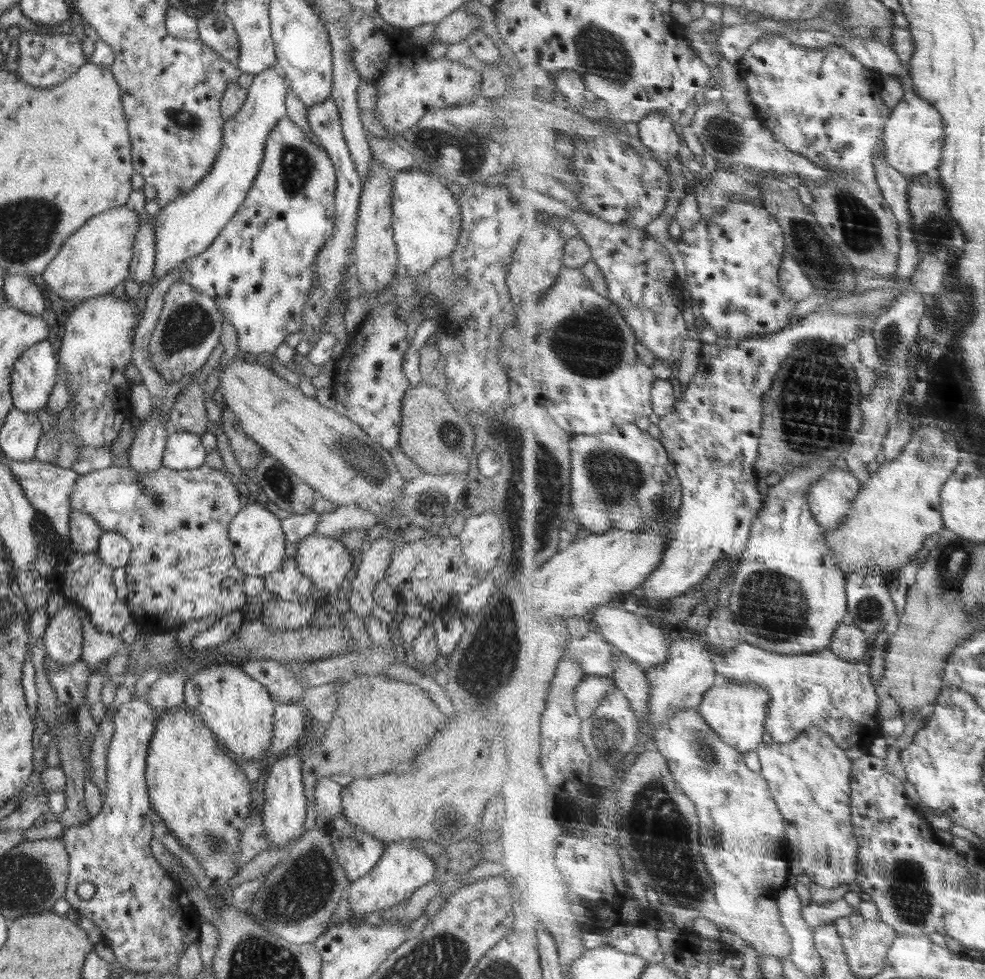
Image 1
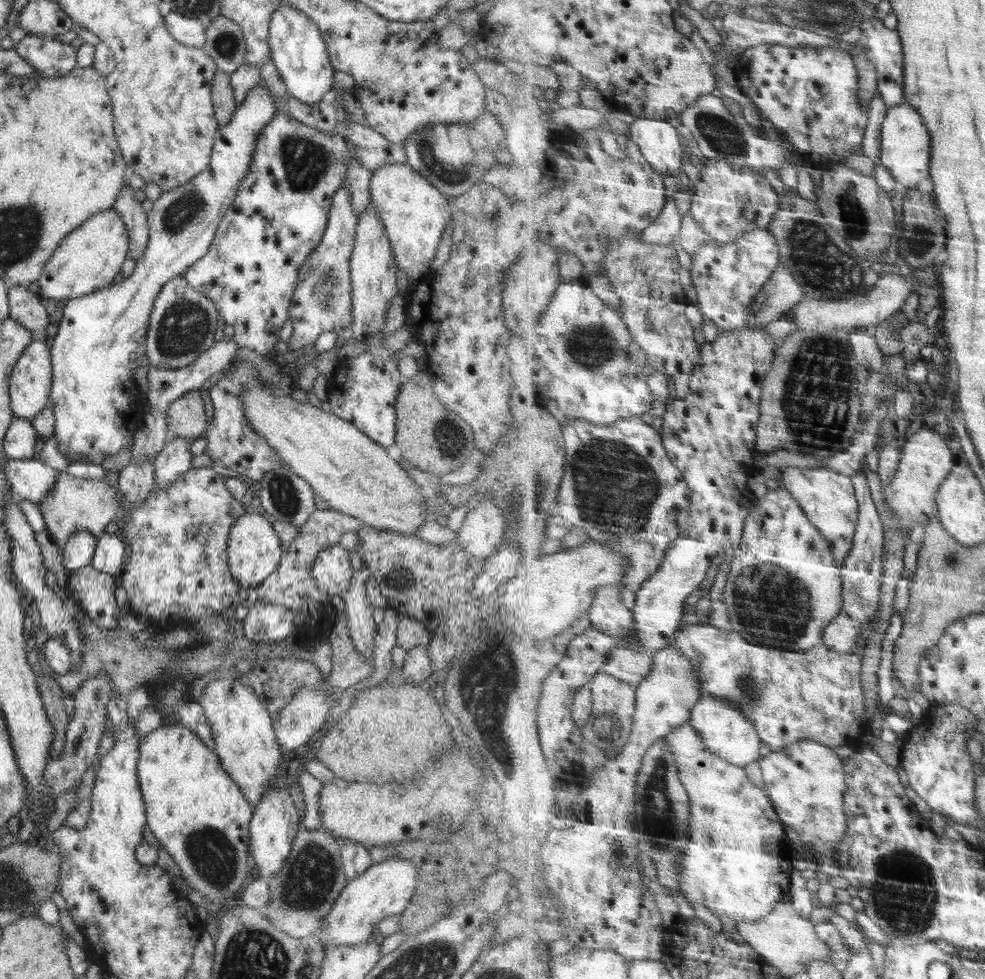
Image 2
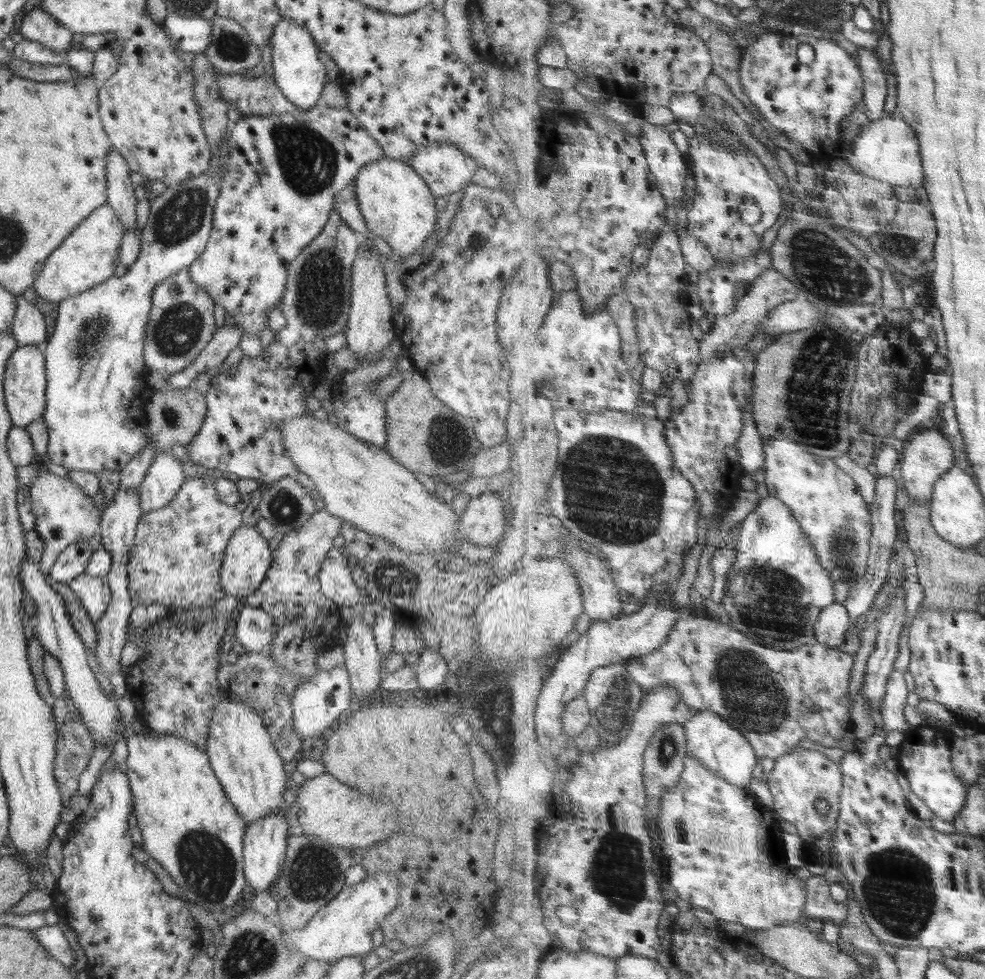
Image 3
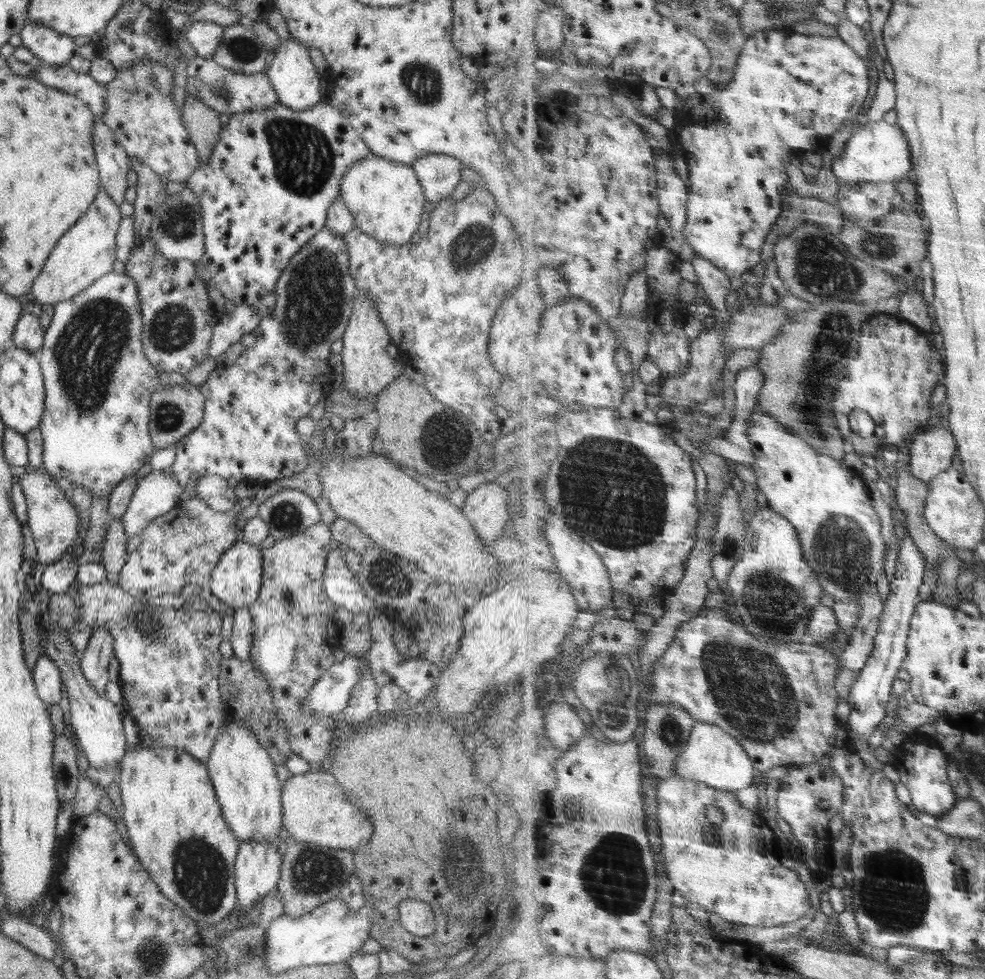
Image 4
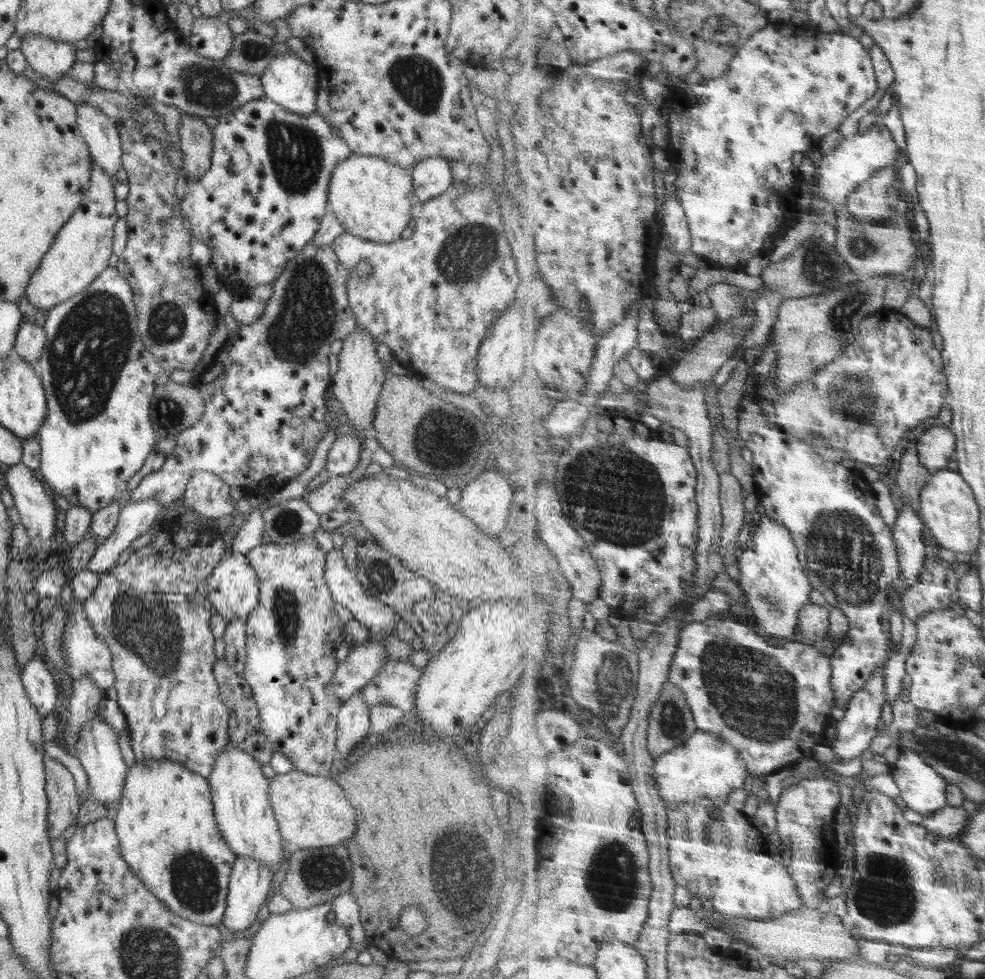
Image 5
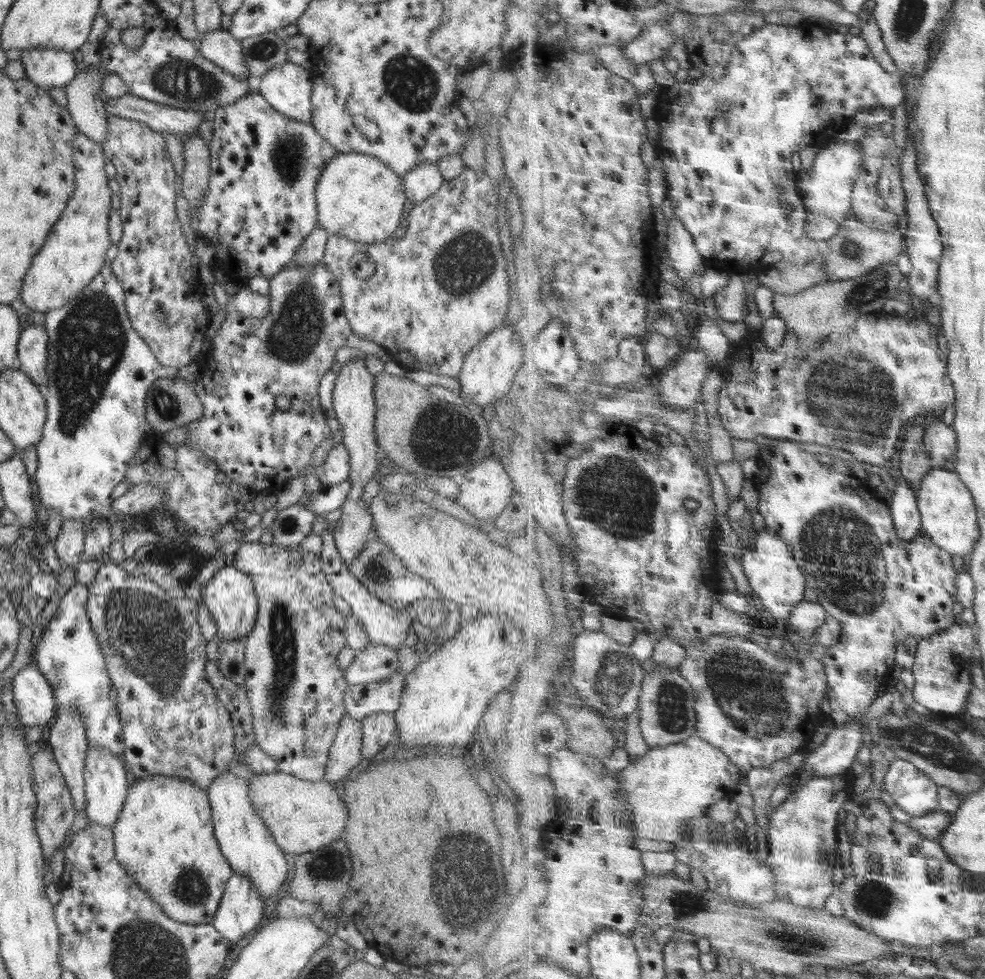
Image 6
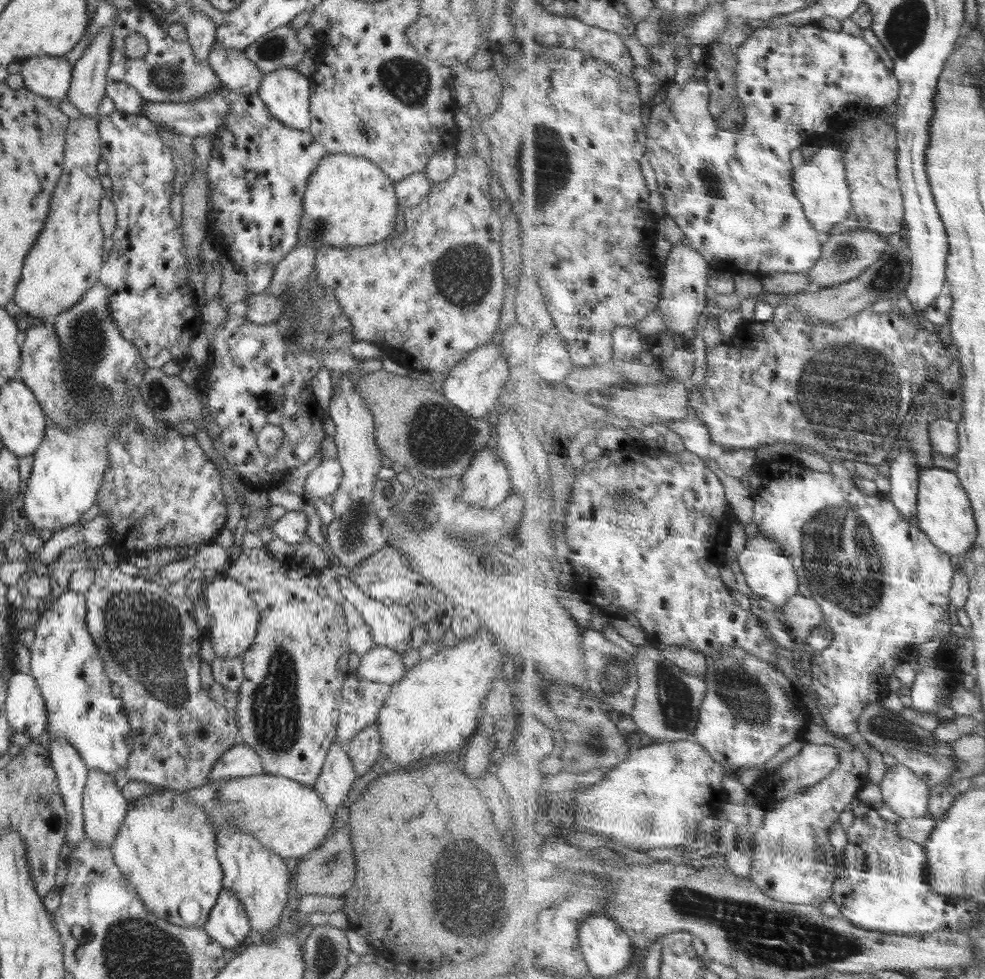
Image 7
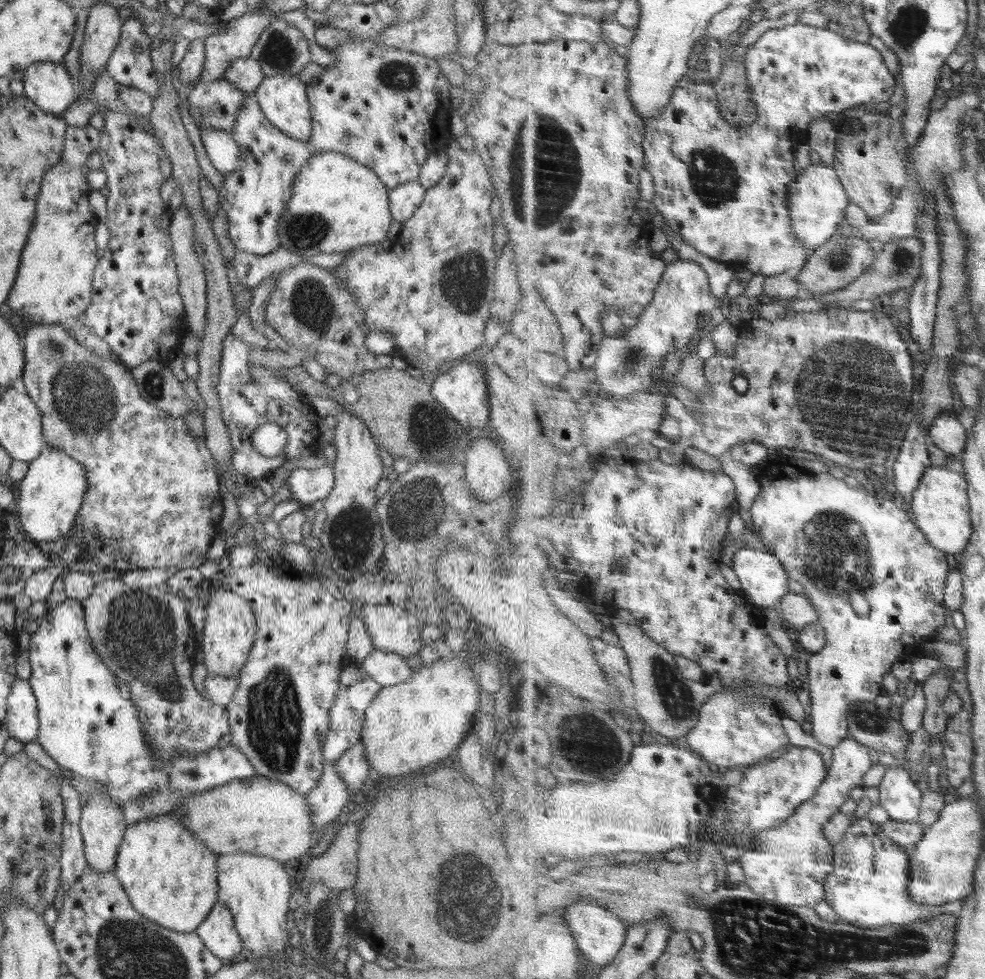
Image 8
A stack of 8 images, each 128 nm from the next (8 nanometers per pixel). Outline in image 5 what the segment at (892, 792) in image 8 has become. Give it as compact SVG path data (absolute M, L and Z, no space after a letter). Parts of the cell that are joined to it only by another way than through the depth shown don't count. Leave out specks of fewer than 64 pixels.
M914 750L901 753L892 776L907 806L930 815L950 805L949 780Z

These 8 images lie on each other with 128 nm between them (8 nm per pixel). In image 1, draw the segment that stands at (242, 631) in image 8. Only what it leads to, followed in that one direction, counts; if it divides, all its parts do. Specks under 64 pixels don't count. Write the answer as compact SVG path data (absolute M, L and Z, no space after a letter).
M250 498L246 499L242 509L229 524L230 539L234 565L246 576L262 576L278 571L286 560L284 553L284 531L279 520L264 505Z

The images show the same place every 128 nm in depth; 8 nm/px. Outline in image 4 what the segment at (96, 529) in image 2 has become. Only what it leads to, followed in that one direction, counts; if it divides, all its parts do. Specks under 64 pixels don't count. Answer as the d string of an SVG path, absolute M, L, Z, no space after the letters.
M39 469L35 472L21 474L18 483L24 491L26 505L28 505L27 525L32 531L36 545L35 560L37 560L37 564L48 566L56 558L60 559L63 552L66 552L66 549L78 540L81 515L72 504L71 499L66 498L66 494L60 489L57 480L45 470Z

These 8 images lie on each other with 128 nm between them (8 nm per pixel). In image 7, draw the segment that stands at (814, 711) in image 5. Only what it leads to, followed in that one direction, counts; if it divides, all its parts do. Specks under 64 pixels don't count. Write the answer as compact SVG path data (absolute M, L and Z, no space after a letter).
M724 647L720 655L707 657L708 673L705 681L709 692L700 706L700 724L693 734L718 762L732 769L764 768L776 754L780 754L788 744L804 739L806 730L814 722L812 710L802 702L796 686L784 674L784 670L770 665L750 651L738 647L734 652Z

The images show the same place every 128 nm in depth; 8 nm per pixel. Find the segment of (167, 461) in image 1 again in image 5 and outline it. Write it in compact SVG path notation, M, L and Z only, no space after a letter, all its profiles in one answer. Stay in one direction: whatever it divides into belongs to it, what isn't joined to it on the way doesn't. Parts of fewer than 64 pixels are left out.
M156 497L142 501L129 501L120 510L119 520L112 534L96 548L94 556L86 564L86 569L98 574L111 570L120 554L129 548L138 536L145 534L158 516L164 516L169 508L168 505L160 503Z

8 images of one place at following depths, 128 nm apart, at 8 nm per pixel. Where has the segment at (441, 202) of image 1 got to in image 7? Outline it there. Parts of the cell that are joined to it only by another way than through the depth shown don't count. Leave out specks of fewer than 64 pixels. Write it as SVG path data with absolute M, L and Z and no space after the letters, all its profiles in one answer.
M329 153L324 156L318 162L316 170L310 174L304 198L302 198L304 214L300 220L299 244L314 246L318 252L322 246L362 247L386 241L395 231L396 214L400 208L394 186L395 182L390 180L390 177L378 165L370 162L370 159L342 153Z

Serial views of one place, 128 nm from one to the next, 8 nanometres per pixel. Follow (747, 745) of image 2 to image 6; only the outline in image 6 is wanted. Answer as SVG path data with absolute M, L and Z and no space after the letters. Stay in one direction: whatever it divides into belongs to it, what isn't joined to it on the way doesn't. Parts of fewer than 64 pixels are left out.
M695 735L689 741L665 748L650 750L641 760L631 759L629 766L620 772L622 800L632 809L632 829L641 837L678 843L685 840L685 828L693 817L705 816L712 804L738 794L743 770L721 748Z

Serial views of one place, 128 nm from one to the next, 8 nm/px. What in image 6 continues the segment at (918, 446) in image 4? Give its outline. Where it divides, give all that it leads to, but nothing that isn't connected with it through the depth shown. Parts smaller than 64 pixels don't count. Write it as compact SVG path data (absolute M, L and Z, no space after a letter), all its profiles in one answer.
M938 421L926 433L926 448L932 454L933 466L942 466L959 454L959 436L953 425Z

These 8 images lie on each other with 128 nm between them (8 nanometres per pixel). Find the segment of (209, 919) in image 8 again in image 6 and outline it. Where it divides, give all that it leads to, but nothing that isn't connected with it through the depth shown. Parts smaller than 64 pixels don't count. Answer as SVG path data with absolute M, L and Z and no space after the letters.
M232 873L212 920L214 928L232 946L256 929L264 917L264 901L258 887L250 877Z

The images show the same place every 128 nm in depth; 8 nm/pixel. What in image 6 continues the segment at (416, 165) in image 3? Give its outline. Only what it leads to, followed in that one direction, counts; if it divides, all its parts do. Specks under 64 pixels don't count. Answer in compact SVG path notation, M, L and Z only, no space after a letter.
M424 163L414 167L400 181L404 185L406 200L413 205L432 196L444 184L445 178L436 163Z

